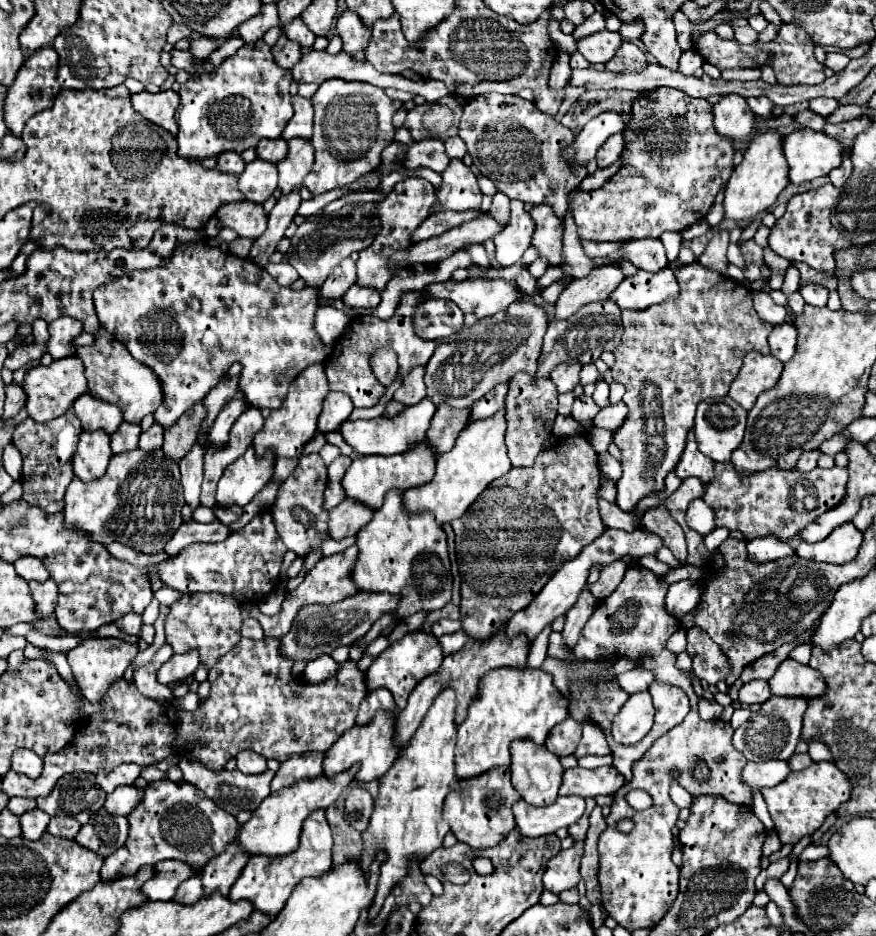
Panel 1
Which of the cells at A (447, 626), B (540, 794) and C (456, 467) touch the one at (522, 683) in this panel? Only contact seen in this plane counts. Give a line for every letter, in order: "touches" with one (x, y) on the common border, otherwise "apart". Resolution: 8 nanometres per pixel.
A: apart
B: touches (521, 739)
C: apart

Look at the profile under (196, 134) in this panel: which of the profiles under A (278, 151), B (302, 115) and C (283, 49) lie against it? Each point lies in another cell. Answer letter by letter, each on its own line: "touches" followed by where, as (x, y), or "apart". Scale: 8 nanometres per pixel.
A: touches (267, 138)
B: touches (290, 117)
C: touches (276, 62)

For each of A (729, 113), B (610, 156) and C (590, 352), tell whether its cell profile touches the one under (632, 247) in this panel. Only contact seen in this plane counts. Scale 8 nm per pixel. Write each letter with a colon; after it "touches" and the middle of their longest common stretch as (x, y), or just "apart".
A: apart
B: apart
C: apart

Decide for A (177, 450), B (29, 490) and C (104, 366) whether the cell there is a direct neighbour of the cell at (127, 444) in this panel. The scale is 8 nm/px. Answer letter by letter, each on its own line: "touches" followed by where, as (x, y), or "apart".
A: apart
B: apart
C: touches (130, 422)

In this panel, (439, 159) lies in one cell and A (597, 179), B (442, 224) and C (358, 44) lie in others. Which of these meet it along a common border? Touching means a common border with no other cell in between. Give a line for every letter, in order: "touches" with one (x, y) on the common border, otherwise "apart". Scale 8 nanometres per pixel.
A: apart
B: apart
C: apart

